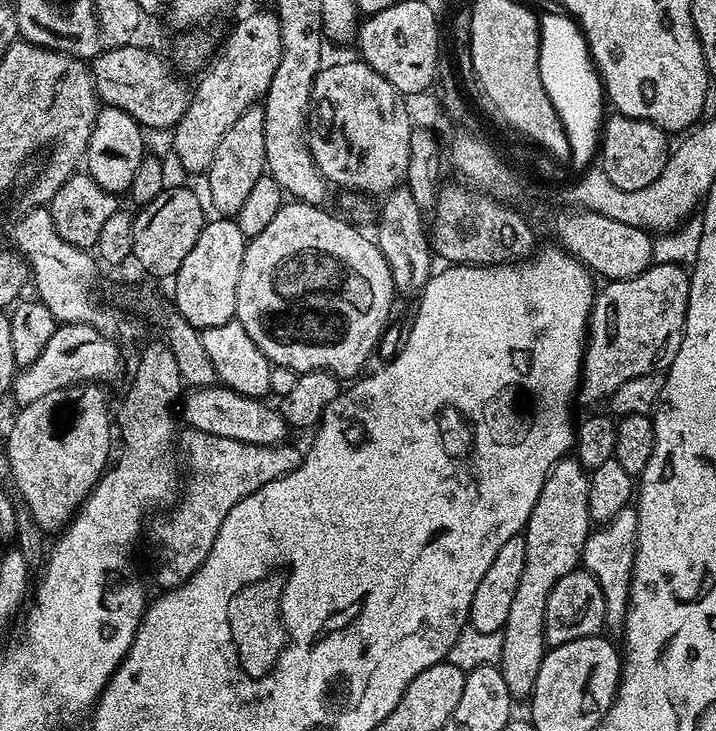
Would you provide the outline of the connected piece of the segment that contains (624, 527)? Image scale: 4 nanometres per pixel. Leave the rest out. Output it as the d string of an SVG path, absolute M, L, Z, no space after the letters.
M629 506L614 514L614 518L610 518L605 524L589 531L588 540L584 543L582 568L596 579L598 586L602 586L602 594L606 598L606 624L609 629L619 629L628 613L628 591L632 588L637 534L636 509Z

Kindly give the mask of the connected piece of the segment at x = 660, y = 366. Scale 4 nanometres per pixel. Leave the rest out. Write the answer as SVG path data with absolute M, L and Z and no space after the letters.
M653 263L642 274L625 280L609 280L604 289L595 293L592 301L592 318L588 322L588 339L584 346L584 366L578 389L579 399L588 404L607 401L618 386L630 382L630 378L642 378L644 374L666 370L682 346L682 334L686 322L686 306L690 294L690 275L687 267L679 264Z

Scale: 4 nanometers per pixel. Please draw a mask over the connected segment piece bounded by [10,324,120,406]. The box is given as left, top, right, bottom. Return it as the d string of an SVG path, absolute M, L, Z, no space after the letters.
M60 324L54 338L46 342L46 350L42 350L28 368L17 371L10 389L11 399L16 399L17 405L23 406L74 384L112 380L120 372L120 352L116 348L119 348L117 341L103 336L93 324Z

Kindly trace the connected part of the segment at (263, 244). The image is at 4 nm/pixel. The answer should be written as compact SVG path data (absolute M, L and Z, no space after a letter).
M285 203L274 214L270 226L245 243L234 318L246 326L254 346L273 364L290 366L290 370L299 373L331 372L337 378L355 377L371 358L388 324L394 287L390 266L375 239L363 236L355 223L339 220L326 209L315 204Z

